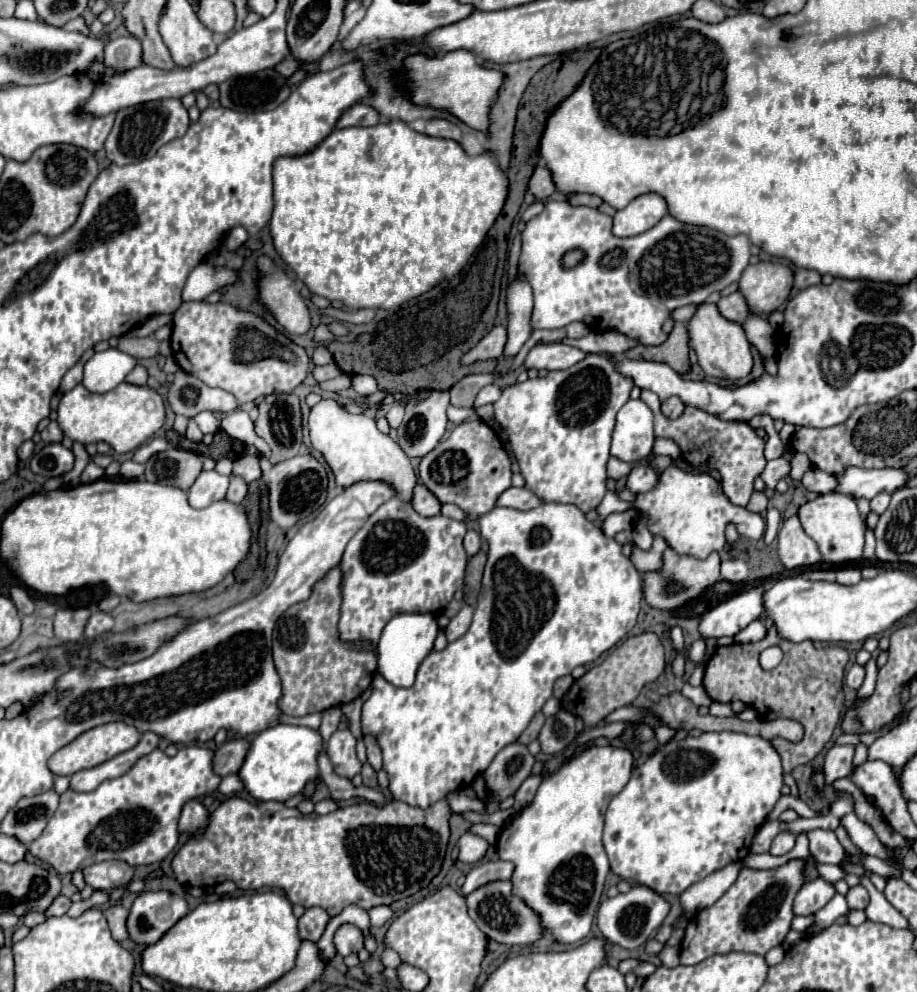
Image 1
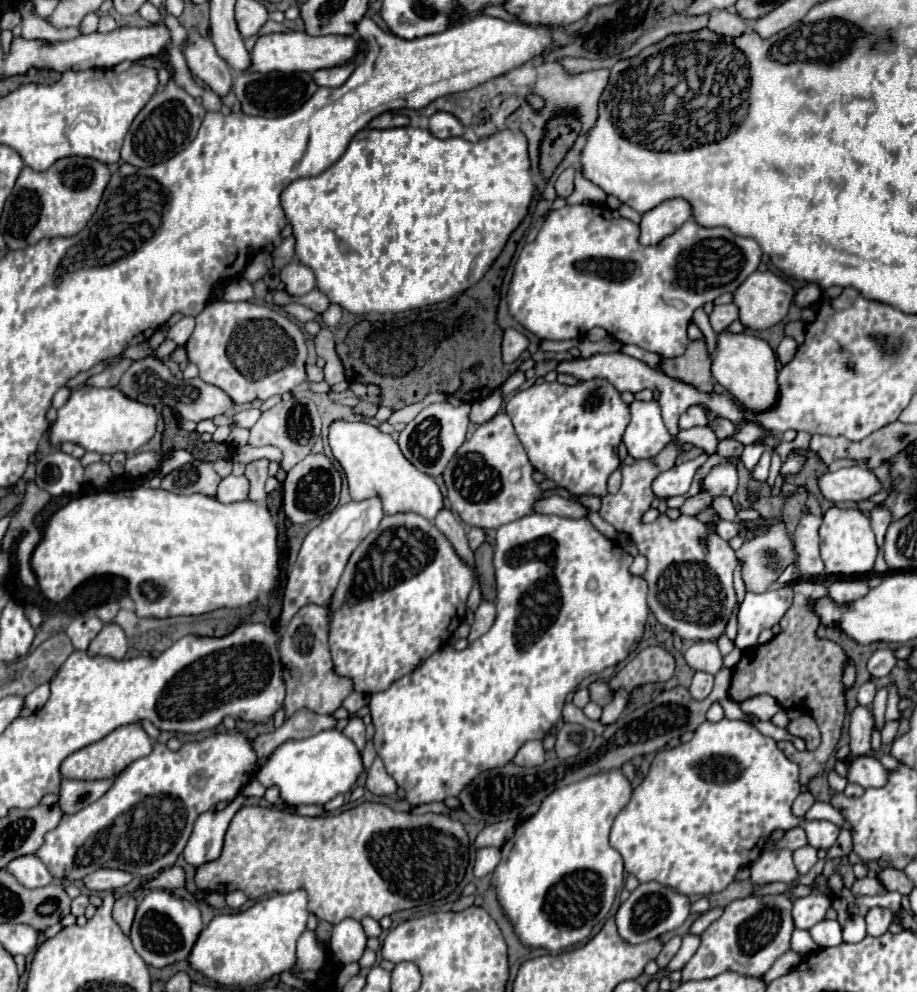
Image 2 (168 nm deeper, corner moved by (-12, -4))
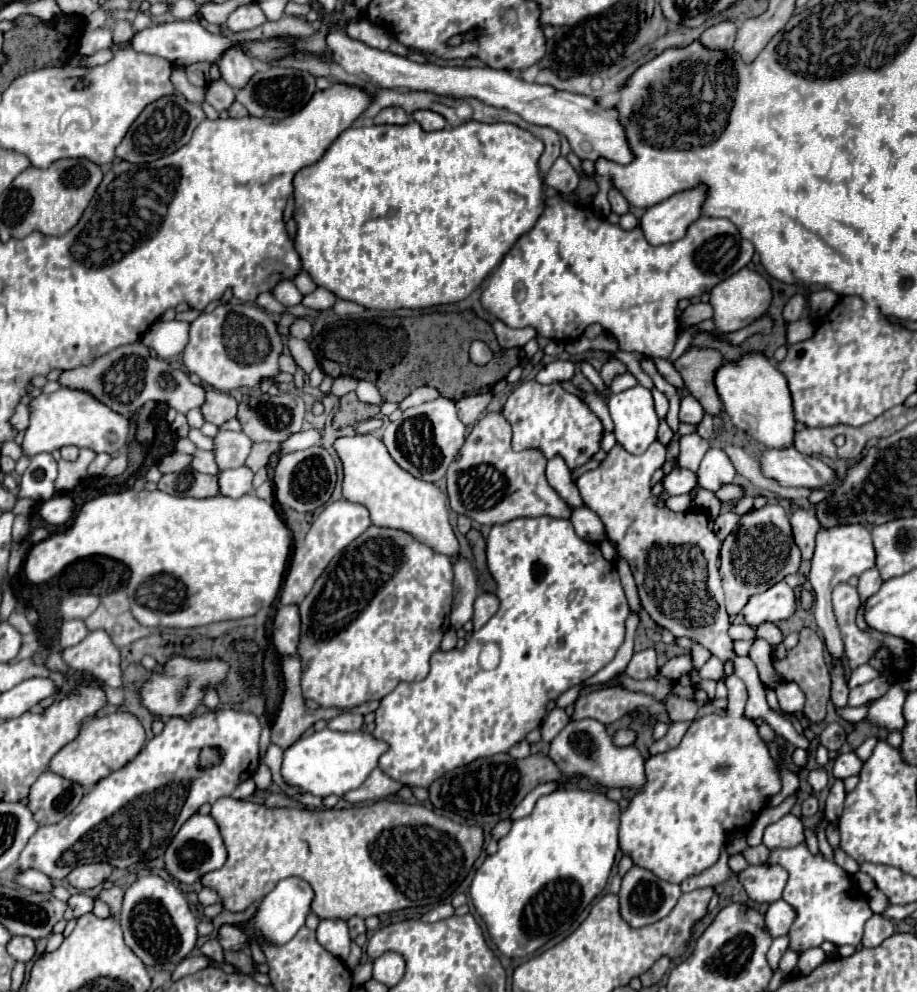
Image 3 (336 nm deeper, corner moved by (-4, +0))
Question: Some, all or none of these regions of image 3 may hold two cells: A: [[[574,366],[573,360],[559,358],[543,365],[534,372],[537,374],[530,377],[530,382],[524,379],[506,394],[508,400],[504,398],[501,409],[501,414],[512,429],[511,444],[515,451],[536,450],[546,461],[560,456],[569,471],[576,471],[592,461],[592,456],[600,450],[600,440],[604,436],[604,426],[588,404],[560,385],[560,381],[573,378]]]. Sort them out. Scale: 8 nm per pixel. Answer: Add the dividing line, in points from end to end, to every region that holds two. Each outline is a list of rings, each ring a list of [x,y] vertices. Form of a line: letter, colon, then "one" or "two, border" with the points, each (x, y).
A: two, border (532, 377), (541, 383), (559, 383)

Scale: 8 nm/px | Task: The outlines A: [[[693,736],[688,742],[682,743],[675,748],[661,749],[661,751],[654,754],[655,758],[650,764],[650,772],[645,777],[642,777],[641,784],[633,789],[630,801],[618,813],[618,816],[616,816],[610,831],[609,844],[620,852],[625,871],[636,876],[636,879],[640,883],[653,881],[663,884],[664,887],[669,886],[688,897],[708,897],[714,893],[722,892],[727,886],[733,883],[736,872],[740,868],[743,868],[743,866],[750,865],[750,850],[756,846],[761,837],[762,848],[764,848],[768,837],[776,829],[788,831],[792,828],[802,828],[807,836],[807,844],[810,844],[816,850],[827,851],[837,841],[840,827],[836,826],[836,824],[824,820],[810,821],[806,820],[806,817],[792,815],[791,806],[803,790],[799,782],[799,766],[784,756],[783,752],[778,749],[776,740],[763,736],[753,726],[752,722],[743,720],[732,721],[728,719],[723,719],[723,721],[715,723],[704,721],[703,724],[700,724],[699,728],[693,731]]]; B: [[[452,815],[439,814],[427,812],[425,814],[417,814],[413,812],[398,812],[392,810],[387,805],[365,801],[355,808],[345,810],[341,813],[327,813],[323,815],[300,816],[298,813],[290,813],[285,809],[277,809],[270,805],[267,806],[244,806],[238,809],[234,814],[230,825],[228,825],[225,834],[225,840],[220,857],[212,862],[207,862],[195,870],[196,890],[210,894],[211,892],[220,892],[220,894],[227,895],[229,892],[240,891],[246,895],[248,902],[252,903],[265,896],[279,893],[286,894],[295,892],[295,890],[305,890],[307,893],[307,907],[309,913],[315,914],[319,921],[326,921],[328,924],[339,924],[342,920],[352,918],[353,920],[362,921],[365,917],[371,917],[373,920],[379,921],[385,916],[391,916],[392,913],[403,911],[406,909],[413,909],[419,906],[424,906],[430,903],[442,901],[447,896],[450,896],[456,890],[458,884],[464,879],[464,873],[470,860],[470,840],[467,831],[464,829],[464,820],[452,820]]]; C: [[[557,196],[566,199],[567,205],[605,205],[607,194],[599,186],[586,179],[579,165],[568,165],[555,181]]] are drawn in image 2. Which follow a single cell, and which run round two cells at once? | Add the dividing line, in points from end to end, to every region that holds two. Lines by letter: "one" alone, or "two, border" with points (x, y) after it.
A: one
B: one
C: two, border (576, 166), (573, 175), (573, 191), (567, 198)

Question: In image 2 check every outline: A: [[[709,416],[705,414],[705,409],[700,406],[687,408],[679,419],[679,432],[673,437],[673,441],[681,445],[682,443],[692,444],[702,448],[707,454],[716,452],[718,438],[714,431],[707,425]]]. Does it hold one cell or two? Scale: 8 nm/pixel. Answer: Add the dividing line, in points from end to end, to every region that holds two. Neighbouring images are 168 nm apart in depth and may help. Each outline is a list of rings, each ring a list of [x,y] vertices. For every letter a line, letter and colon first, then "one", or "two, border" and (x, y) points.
A: two, border (706, 426), (695, 425), (679, 429)

